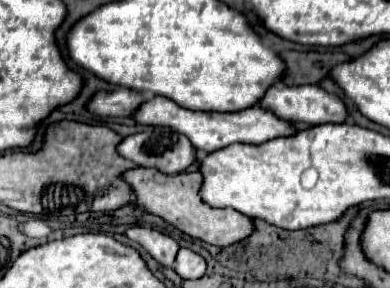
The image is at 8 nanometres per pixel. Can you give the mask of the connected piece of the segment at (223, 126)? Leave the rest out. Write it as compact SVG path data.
M155 96L149 102L141 104L139 110L133 114L133 118L141 124L151 124L151 126L167 126L173 130L179 130L181 134L187 134L191 138L193 146L197 150L203 150L205 154L211 154L215 150L221 150L229 144L235 142L245 142L245 144L261 144L273 138L287 138L297 134L297 128L293 122L279 118L275 112L265 110L265 108L251 108L251 110L241 110L241 112L231 112L231 114L221 114L221 112L195 112L177 106L169 98Z

